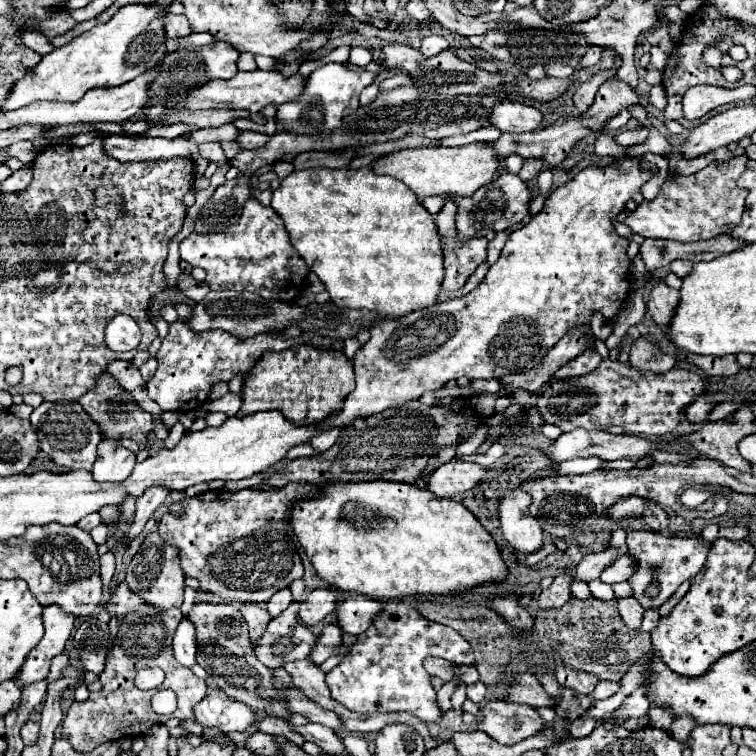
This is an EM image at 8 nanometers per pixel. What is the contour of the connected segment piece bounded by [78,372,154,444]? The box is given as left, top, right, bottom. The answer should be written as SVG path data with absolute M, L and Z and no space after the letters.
M100 374L96 386L92 390L88 390L88 394L80 396L78 398L78 404L92 416L94 422L98 422L100 430L102 430L102 436L106 438L132 438L140 444L146 444L148 442L148 434L152 432L154 428L154 422L152 422L152 416L148 412L144 412L136 402L122 402L120 396L130 396L126 390L120 388L120 384L108 374Z

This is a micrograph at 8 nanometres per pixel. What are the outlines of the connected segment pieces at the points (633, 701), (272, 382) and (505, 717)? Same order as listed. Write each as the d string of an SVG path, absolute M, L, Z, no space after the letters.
M638 688L634 690L624 702L622 706L616 710L616 718L610 720L610 722L622 722L626 718L640 718L640 716L646 716L648 710L650 710L650 702L646 698L646 688Z
M296 346L284 352L266 352L242 386L242 406L238 416L264 410L280 410L296 426L316 424L336 410L342 410L344 398L354 390L354 368L342 352L320 350L314 346Z
M484 702L482 720L474 730L484 730L500 744L516 744L528 736L534 736L544 726L544 720L532 706L512 702Z

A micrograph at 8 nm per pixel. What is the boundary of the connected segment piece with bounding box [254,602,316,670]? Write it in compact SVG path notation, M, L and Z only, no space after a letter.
M298 602L286 608L268 624L266 632L254 644L254 654L264 666L270 666L274 670L286 662L308 658L310 650L314 648L316 635L298 623L298 608Z

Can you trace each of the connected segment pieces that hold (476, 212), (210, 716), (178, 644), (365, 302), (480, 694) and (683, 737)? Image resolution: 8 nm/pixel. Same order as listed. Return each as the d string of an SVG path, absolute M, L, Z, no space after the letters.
M504 172L496 182L482 186L472 196L448 196L452 202L456 202L456 230L460 238L480 238L488 232L506 230L516 222L522 222L528 218L528 202L530 202L530 190L526 182L522 182L516 174Z
M206 694L206 698L194 706L194 720L204 730L218 728L222 734L230 734L246 732L256 722L256 714L246 704L224 694Z
M182 620L178 624L178 630L174 634L174 642L172 642L172 648L174 648L174 656L180 664L184 666L194 666L196 664L196 628L190 620Z
M372 166L358 170L349 167L296 170L274 190L272 208L284 220L296 254L322 280L336 306L368 308L384 314L386 318L394 318L436 304L444 276L440 238L436 234L432 214L404 182L392 176L374 174Z
M480 680L468 686L468 698L470 698L472 702L482 704L482 702L484 702L484 696L486 696L486 686L484 686Z
M688 714L684 716L680 716L680 718L674 718L674 722L672 722L672 726L668 728L668 732L678 740L678 742L686 742L688 740L688 736L690 736L690 732L692 732L692 728L694 728L694 718L688 718Z

